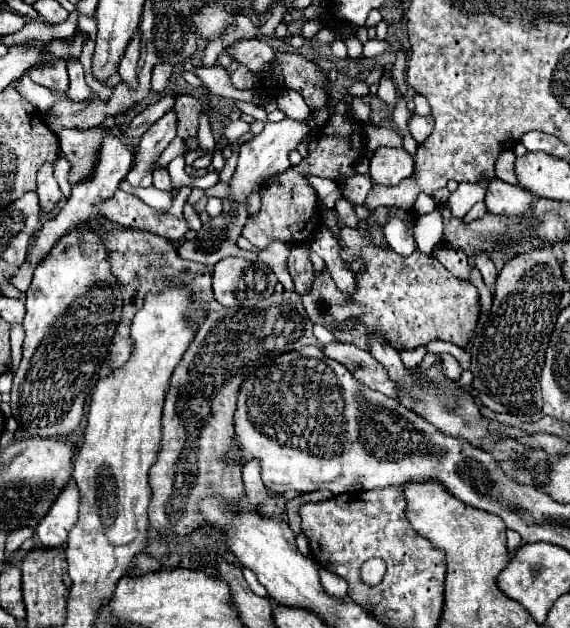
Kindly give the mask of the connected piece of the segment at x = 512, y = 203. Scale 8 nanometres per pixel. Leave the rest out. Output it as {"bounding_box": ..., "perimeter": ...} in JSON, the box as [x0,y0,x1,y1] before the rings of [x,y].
{"bounding_box":[486,178,538,216],"perimeter":[[[494,178],[488,184],[486,190],[486,208],[492,214],[502,214],[502,216],[524,216],[530,212],[534,200],[538,200],[530,190],[522,186],[512,186],[506,184],[498,178]]]}

